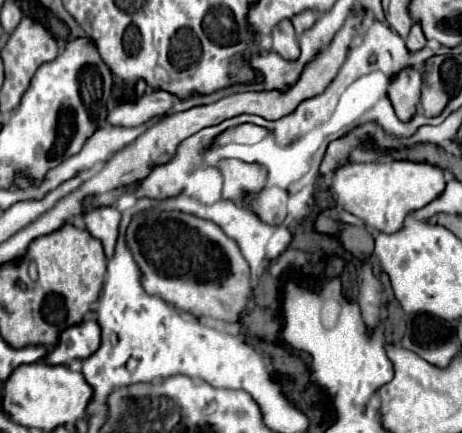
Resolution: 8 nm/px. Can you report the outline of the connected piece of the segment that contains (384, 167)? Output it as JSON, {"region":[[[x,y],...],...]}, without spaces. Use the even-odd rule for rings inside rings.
{"region":[[[348,161],[338,167],[332,175],[332,193],[336,205],[344,211],[360,217],[368,227],[380,233],[394,233],[402,227],[404,217],[430,203],[444,191],[444,173],[442,169],[430,163],[414,161],[384,161],[384,163],[360,163]]]}

